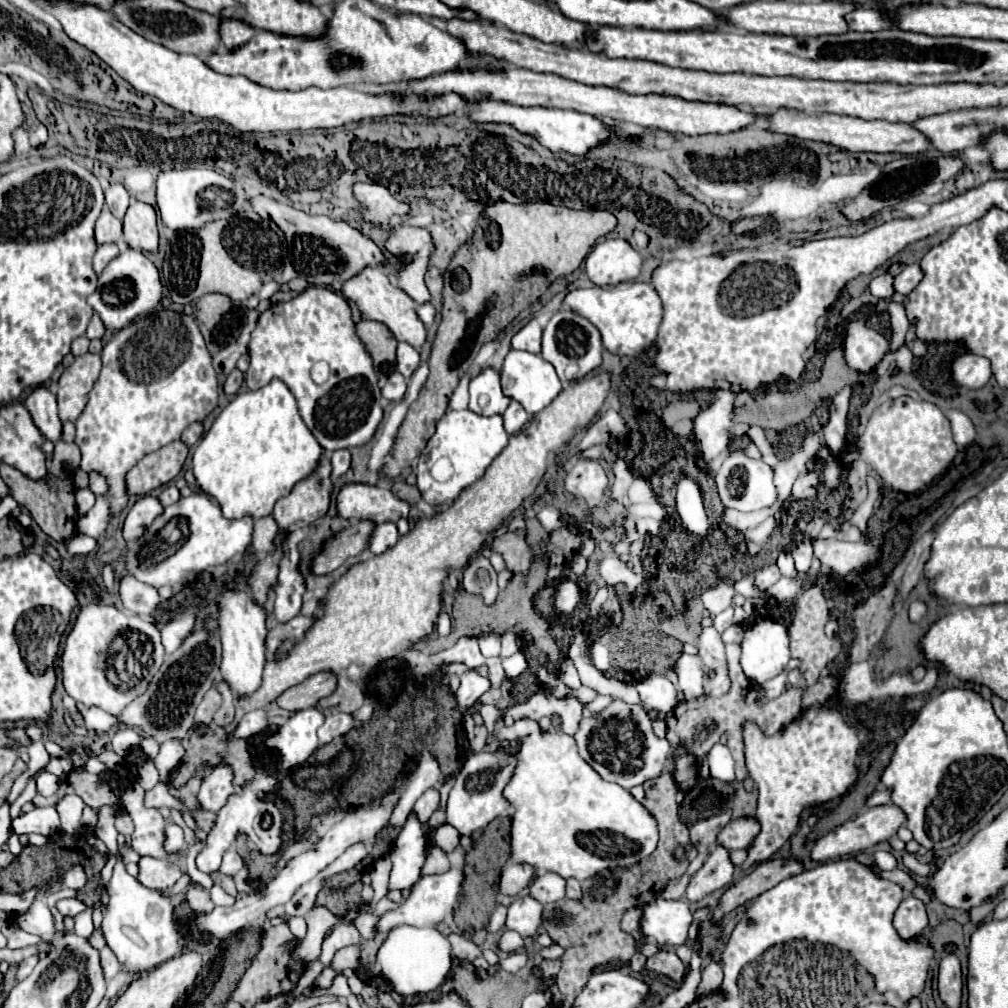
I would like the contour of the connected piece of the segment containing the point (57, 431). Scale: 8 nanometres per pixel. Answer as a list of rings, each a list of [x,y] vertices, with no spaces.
[[[36,388],[28,398],[26,398],[26,408],[40,430],[40,434],[50,440],[58,442],[62,436],[62,422],[58,416],[58,406],[56,406],[56,396],[48,388]]]

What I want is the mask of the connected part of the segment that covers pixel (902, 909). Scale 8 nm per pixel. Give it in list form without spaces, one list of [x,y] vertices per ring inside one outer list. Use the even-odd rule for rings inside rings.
[[[906,896],[898,910],[894,912],[894,928],[898,930],[902,940],[914,940],[914,938],[926,938],[924,930],[928,926],[928,916],[926,916],[926,906],[914,898]]]

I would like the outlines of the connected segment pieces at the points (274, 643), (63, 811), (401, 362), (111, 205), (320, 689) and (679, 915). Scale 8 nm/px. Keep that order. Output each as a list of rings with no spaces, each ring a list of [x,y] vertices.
[[[296,616],[290,622],[278,622],[268,634],[266,634],[266,652],[274,654],[276,650],[284,650],[286,646],[292,646],[294,642],[298,642],[298,638],[304,636],[304,632],[310,626],[310,618],[308,616]]]
[[[66,796],[56,804],[56,810],[60,814],[60,830],[64,834],[72,834],[80,828],[80,820],[82,820],[82,810],[84,810],[84,802],[78,796]]]
[[[400,342],[398,350],[396,350],[396,356],[398,356],[398,370],[406,378],[410,378],[414,374],[414,370],[418,368],[418,364],[420,364],[420,352],[416,348],[412,348],[410,344]]]
[[[112,184],[104,194],[106,194],[106,206],[108,206],[108,210],[118,220],[122,220],[124,214],[126,214],[126,210],[128,210],[128,206],[130,206],[130,194],[126,192],[126,188],[122,184]]]
[[[326,672],[314,674],[314,678],[308,678],[306,682],[282,692],[276,698],[276,704],[284,710],[306,710],[314,706],[320,698],[332,694],[334,686],[336,686],[334,674],[326,674]]]
[[[656,898],[644,906],[644,918],[640,932],[644,938],[654,940],[660,948],[680,946],[688,938],[688,926],[692,922],[692,912],[686,902],[674,904],[678,900]]]

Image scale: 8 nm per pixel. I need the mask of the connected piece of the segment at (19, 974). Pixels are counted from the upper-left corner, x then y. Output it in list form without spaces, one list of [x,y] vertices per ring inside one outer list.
[[[30,956],[30,958],[22,960],[22,962],[20,962],[20,966],[16,968],[16,982],[22,982],[22,980],[24,980],[32,970],[34,970],[36,962],[38,962],[38,958],[36,958],[36,956]]]

